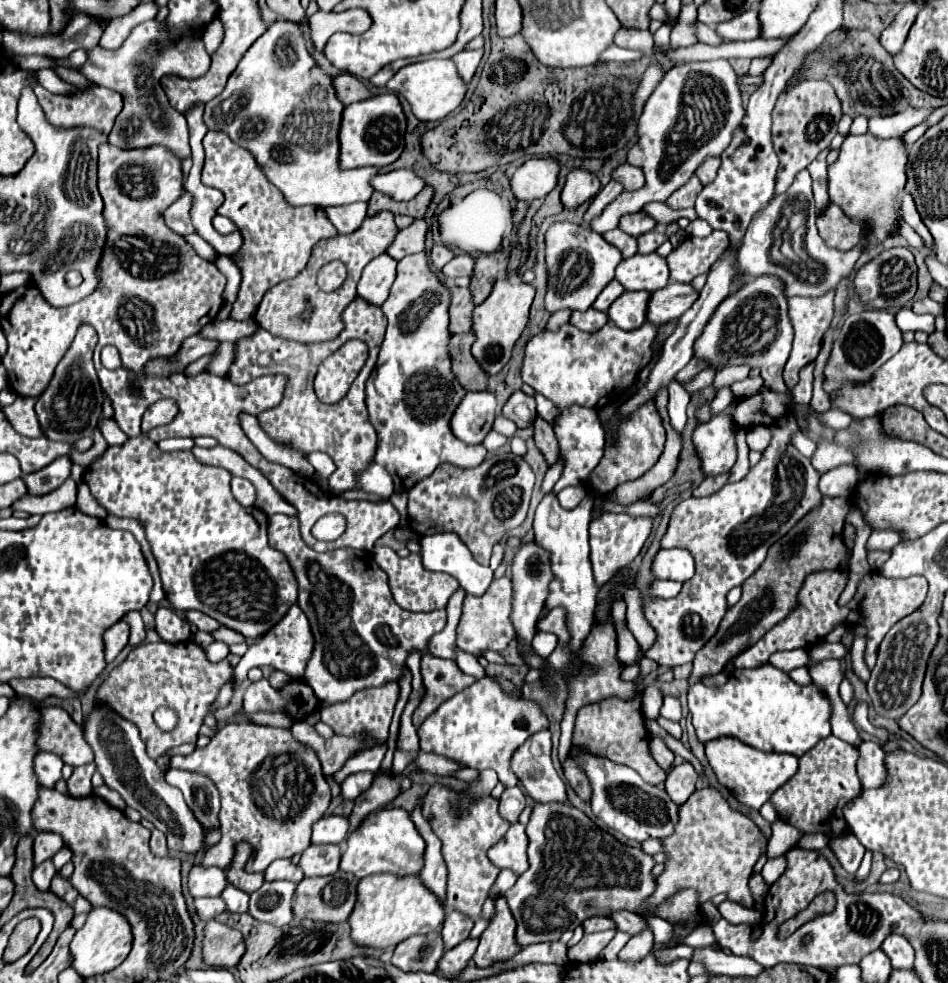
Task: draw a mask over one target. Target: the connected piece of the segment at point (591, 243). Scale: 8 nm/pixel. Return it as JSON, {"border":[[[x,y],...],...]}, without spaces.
{"border":[[[570,221],[552,223],[544,235],[544,241],[546,241],[544,257],[550,275],[544,295],[546,311],[554,313],[560,309],[570,311],[590,309],[600,291],[614,279],[614,269],[622,261],[620,251],[616,251],[616,247],[606,243],[600,233]]]}

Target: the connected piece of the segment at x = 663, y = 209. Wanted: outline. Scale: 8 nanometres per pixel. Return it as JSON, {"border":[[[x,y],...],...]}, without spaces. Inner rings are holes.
{"border":[[[661,202],[648,203],[648,205],[646,205],[642,211],[644,211],[644,213],[648,213],[648,215],[656,220],[657,224],[654,228],[654,231],[660,231],[660,233],[664,234],[667,225],[675,220],[677,221],[681,217],[688,218],[690,221],[697,218],[694,208],[674,211],[665,203]]]}

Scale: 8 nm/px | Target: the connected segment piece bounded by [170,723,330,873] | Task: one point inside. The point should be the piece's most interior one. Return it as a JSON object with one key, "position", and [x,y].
{"position":[272,790]}

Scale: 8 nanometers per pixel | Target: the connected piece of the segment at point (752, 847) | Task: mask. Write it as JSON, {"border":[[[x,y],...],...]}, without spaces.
{"border":[[[712,787],[694,791],[688,801],[680,805],[678,813],[680,819],[674,825],[674,833],[660,839],[666,855],[664,871],[656,879],[656,891],[650,895],[646,907],[652,911],[658,909],[660,903],[674,897],[680,889],[694,889],[698,893],[698,905],[710,901],[718,893],[724,893],[730,901],[752,907],[754,901],[748,889],[748,879],[760,855],[766,853],[768,837],[752,819],[732,811],[722,795]]]}

